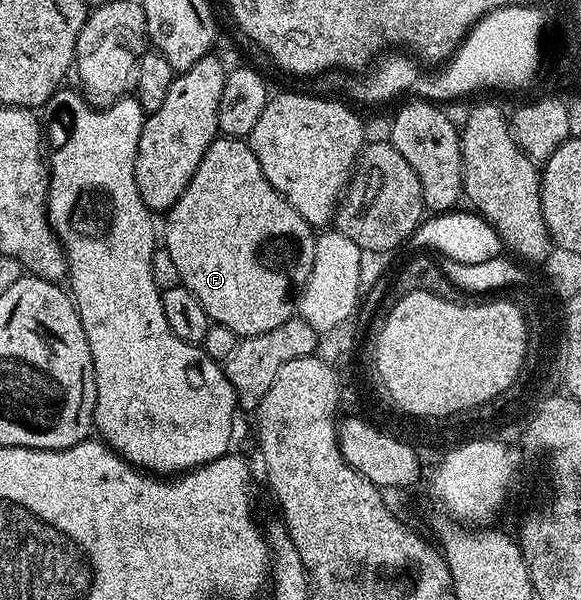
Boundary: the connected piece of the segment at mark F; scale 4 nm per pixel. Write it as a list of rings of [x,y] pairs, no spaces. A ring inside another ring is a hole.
[[[244,139],[214,140],[207,154],[203,154],[203,162],[199,162],[191,182],[187,182],[187,190],[179,194],[164,220],[163,247],[179,270],[180,287],[191,290],[191,294],[199,298],[212,323],[227,326],[227,330],[244,338],[267,334],[267,330],[283,326],[283,322],[294,315],[295,289],[309,279],[315,262],[317,236],[313,225],[302,218],[299,210],[295,210],[271,182],[267,182],[259,158],[255,158]]]

